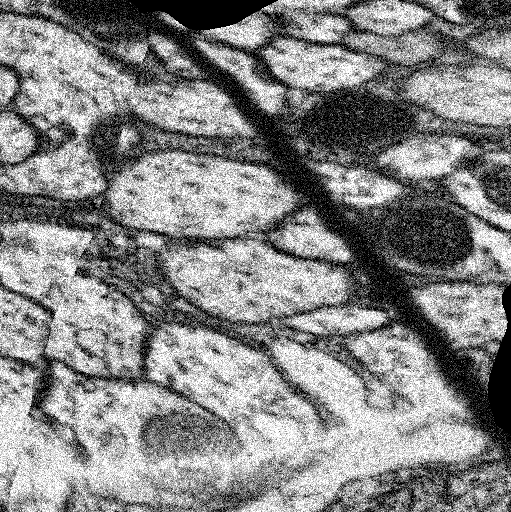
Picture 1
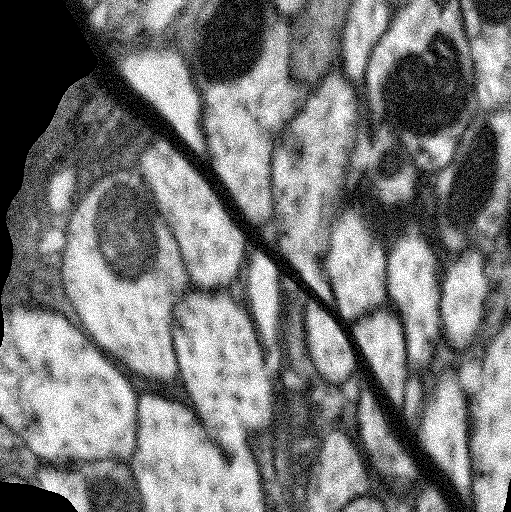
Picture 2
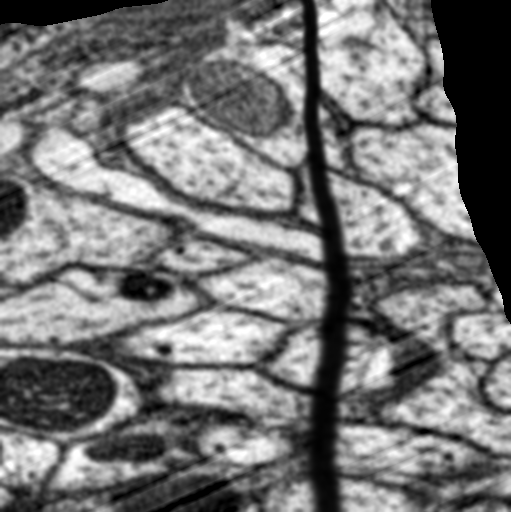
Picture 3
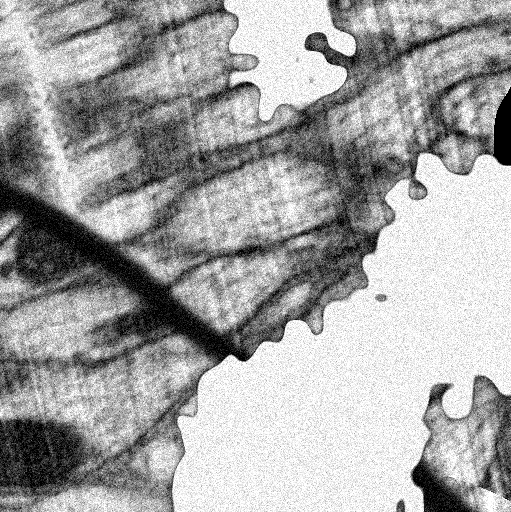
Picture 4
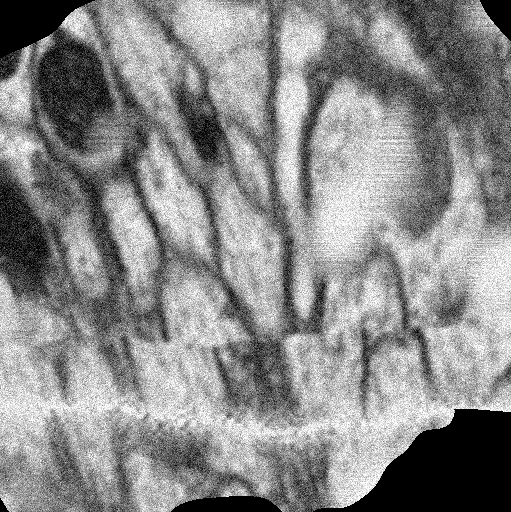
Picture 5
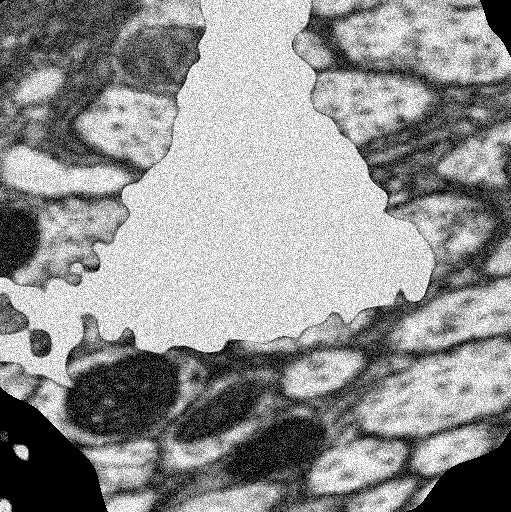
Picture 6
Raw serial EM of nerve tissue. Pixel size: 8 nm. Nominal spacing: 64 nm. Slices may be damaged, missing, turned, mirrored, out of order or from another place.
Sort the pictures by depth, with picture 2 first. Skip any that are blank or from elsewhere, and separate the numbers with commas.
2, 6, 3, 5, 4, 1

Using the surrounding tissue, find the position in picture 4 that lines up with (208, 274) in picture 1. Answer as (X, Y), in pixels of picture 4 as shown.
(238, 288)

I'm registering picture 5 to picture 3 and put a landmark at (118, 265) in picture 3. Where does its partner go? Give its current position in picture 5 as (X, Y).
(220, 112)

